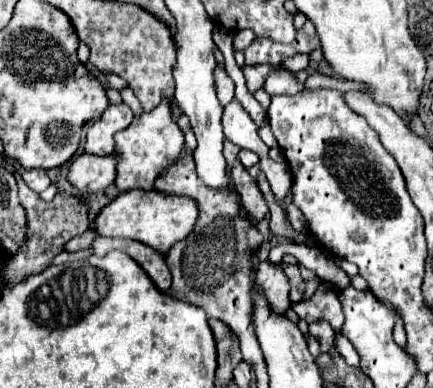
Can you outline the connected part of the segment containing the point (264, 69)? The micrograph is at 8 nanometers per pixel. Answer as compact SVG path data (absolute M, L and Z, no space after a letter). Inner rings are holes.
M244 66L242 72L244 72L244 76L246 76L248 90L254 94L254 90L262 88L266 76L268 76L272 70L274 70L272 66Z

